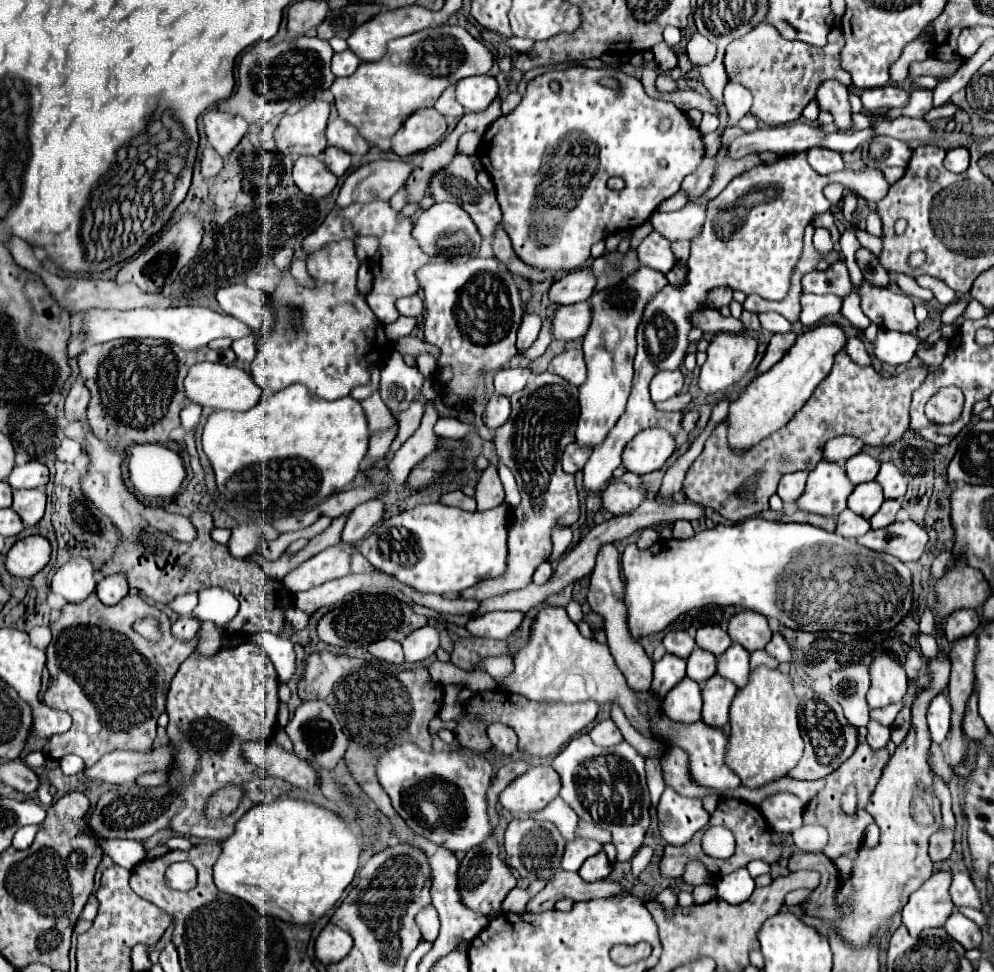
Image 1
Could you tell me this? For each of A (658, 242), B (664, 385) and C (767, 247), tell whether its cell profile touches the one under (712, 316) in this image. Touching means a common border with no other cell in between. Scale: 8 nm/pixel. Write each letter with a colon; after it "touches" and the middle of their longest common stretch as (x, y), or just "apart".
A: apart
B: apart
C: touches (693, 314)

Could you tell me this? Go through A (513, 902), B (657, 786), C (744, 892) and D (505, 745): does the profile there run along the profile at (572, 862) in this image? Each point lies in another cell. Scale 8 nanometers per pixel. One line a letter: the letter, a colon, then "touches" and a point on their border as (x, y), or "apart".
A: apart
B: apart
C: apart
D: apart

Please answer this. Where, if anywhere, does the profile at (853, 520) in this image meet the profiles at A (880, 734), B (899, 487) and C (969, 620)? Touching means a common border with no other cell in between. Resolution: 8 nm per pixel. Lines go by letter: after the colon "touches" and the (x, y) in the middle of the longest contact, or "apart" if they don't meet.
A: apart
B: apart
C: apart

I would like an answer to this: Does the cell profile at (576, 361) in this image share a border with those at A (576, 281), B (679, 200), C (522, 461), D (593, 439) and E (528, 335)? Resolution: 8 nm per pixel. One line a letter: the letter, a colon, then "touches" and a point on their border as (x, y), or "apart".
A: apart
B: apart
C: touches (565, 379)
D: touches (585, 365)
E: apart

